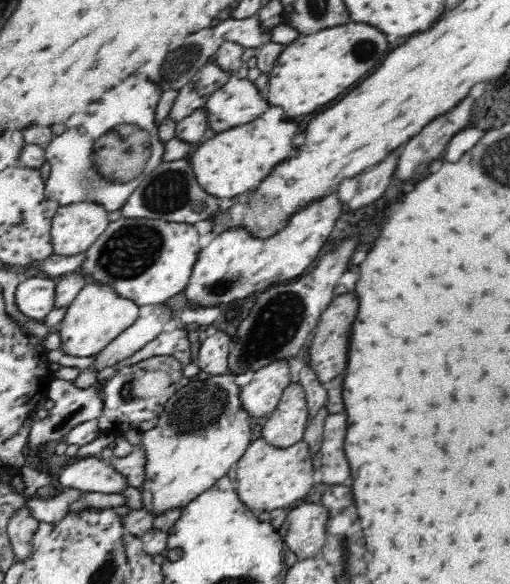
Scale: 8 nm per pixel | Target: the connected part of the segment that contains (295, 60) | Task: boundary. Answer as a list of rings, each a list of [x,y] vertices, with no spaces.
[[[344,24],[299,36],[285,45],[276,64],[269,72],[266,99],[270,106],[281,106],[286,116],[312,114],[320,106],[336,100],[340,94],[358,84],[374,68],[378,68],[388,54],[386,36],[368,24]]]

